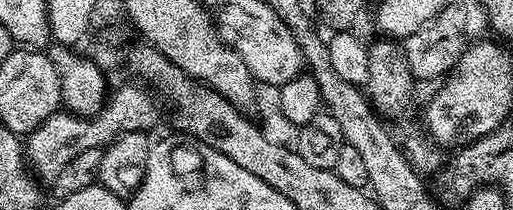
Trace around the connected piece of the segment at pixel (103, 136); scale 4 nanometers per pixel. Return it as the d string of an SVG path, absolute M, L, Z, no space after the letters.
M132 84L121 85L115 91L113 89L102 108L91 117L58 111L52 113L39 127L35 127L35 131L28 134L23 145L23 152L32 172L42 182L52 183L59 175L59 171L63 171L63 167L67 167L67 163L75 159L75 155L88 149L102 150L120 133L152 130L152 125L161 117L160 111L157 110L158 98L144 84Z

